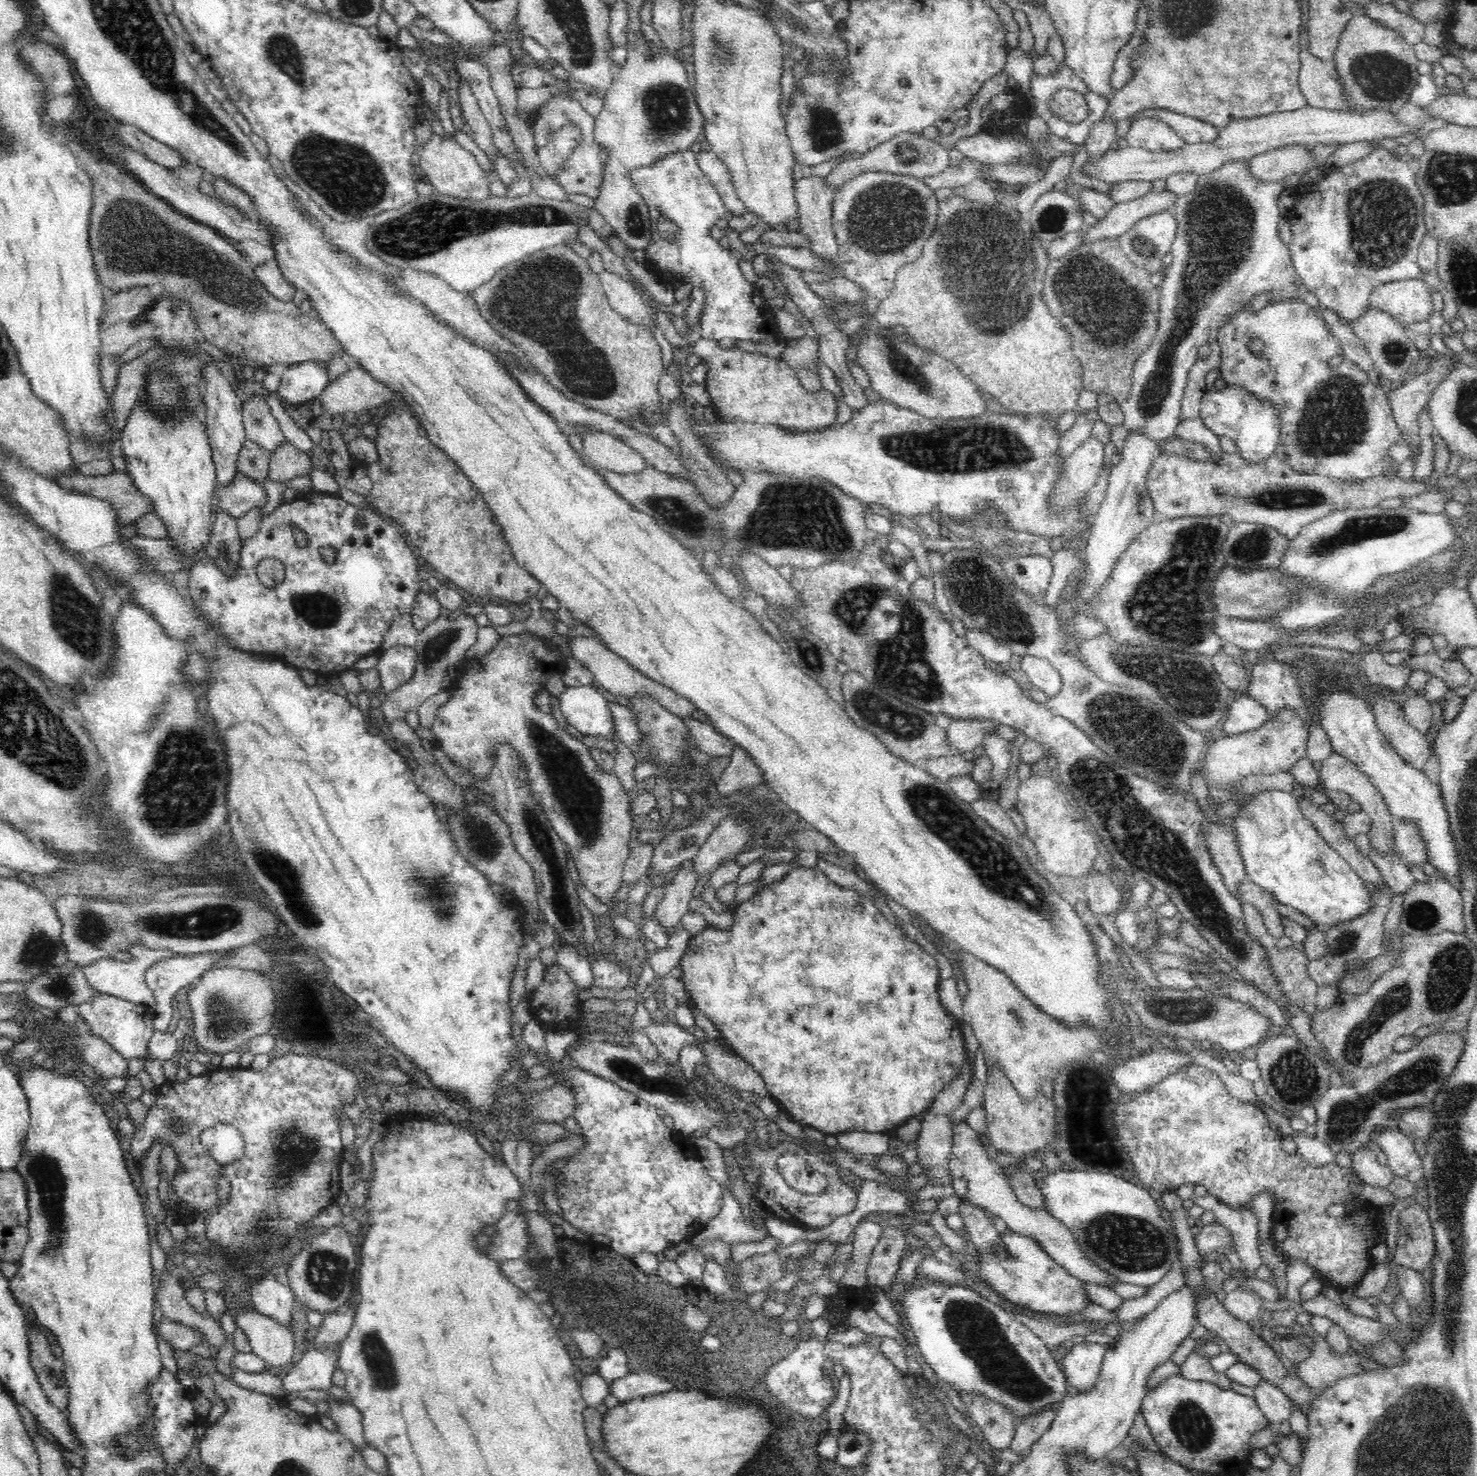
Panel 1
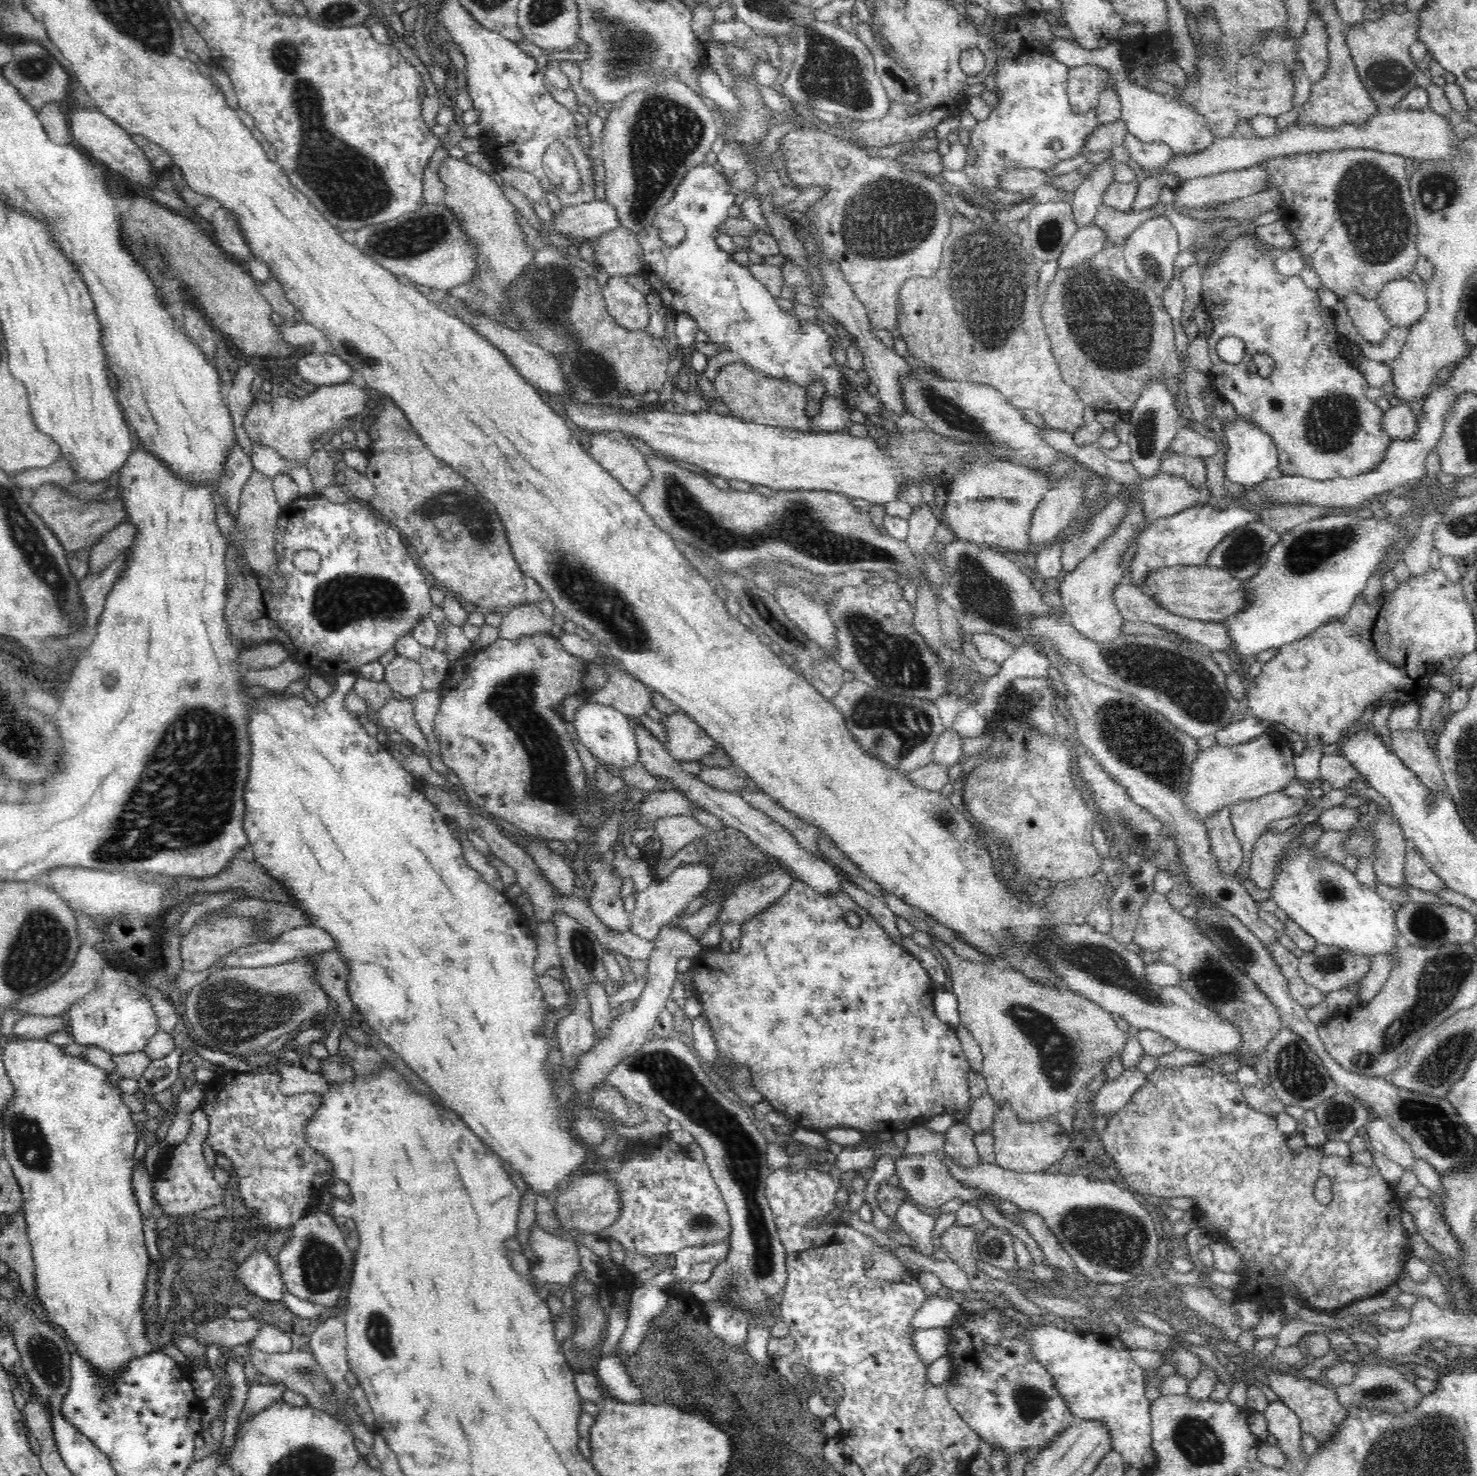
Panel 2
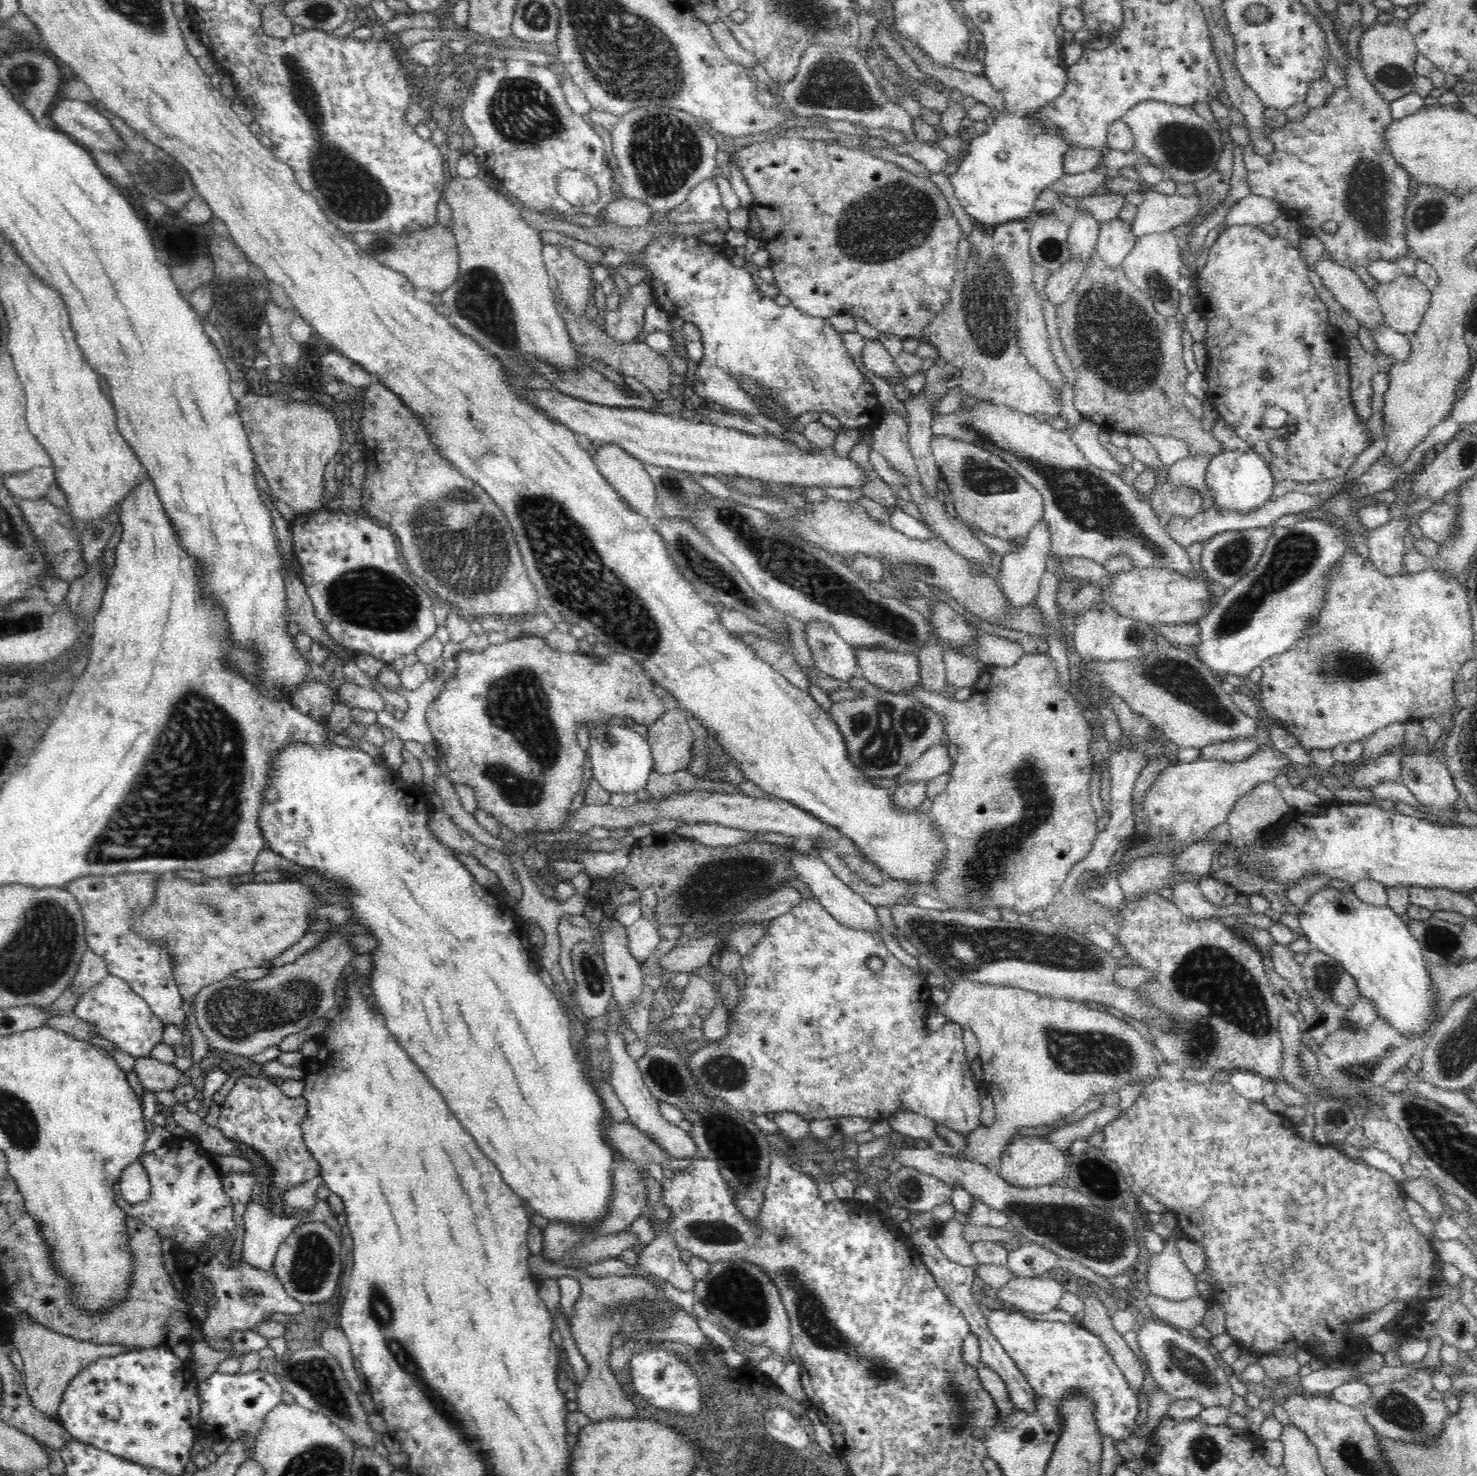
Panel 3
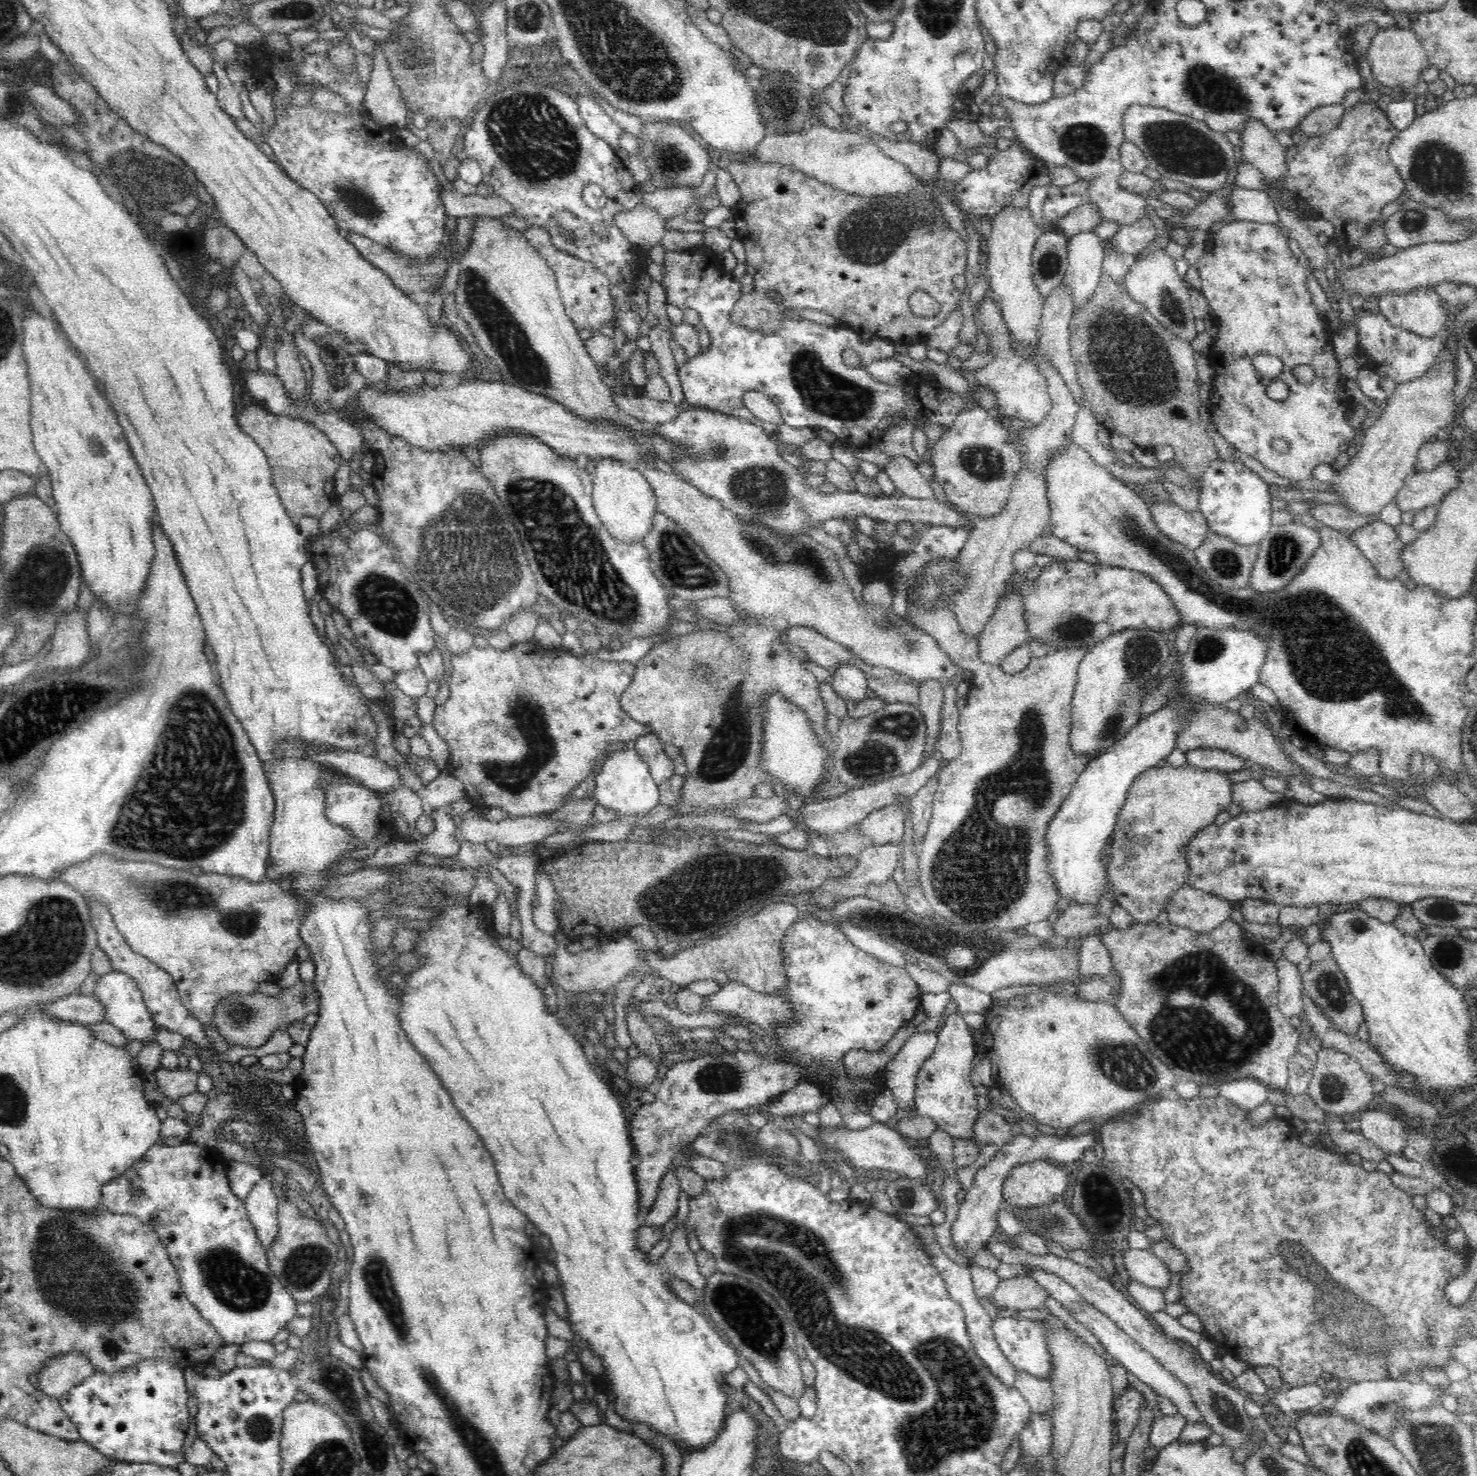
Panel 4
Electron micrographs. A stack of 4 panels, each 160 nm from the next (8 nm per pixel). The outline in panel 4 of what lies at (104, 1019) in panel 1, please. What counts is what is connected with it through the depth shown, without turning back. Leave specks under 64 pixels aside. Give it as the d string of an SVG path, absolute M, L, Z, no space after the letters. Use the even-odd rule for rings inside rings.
M113 970L97 980L93 994L106 1007L107 1022L116 1026L129 1041L143 1041L144 1046L156 1043L156 1024L146 1008L144 997L134 979Z

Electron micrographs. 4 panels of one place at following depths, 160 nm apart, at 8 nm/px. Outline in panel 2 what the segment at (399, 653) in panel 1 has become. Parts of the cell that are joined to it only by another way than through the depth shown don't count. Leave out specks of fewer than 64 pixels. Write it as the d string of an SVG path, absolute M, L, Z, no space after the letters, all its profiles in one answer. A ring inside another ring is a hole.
M397 655L385 669L385 680L394 694L401 697L413 697L422 692L424 673L422 666L415 660Z

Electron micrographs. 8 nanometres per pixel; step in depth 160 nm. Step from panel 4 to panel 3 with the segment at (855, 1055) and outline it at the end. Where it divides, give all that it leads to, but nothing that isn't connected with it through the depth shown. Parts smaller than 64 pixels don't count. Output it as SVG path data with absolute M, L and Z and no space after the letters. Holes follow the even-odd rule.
M954 980L951 992L949 993L945 1004L930 1004L929 1016L934 1015L935 1013L940 1013L940 1015L946 1016L946 1019L950 1019L950 1022L953 1021L958 1023L962 1028L970 1028L974 1031L980 1043L979 1058L982 1061L984 1069L982 1080L986 1081L986 1090L991 1092L994 1101L994 1124L992 1124L990 1128L980 1125L967 1136L968 1146L966 1146L966 1150L962 1153L964 1158L968 1161L979 1162L980 1164L996 1166L998 1168L998 1164L1002 1158L1000 1154L1006 1150L1006 1146L1010 1144L1014 1136L1018 1135L1019 1128L1022 1128L1023 1126L1034 1128L1045 1124L1052 1125L1053 1123L1056 1123L1057 1120L1068 1116L1068 1114L1076 1112L1080 1106L1084 1106L1088 1100L1092 1100L1092 1098L1098 1096L1098 1094L1108 1094L1111 1090L1117 1090L1119 1093L1129 1084L1142 1083L1145 1085L1151 1081L1160 1079L1162 1075L1160 1071L1160 1058L1158 1058L1159 1054L1153 1049L1153 1046L1146 1041L1146 1038L1138 1032L1138 1030L1135 1030L1129 1024L1122 1022L1120 1018L1108 1014L1102 1008L1086 1002L1068 998L1058 998L1053 995L1044 995L1038 992L1032 992L1031 990L1024 990L1017 986L994 986L993 984L980 984L979 982L972 982L970 980Z

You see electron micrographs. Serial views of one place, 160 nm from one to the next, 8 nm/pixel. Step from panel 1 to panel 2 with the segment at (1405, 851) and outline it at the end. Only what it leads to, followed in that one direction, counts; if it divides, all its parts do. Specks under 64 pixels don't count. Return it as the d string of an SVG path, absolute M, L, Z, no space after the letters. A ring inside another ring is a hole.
M1409 844L1406 852L1406 862L1404 868L1405 884L1424 892L1438 894L1442 888L1446 888L1446 883L1438 877L1436 871L1430 866L1430 862L1422 854Z

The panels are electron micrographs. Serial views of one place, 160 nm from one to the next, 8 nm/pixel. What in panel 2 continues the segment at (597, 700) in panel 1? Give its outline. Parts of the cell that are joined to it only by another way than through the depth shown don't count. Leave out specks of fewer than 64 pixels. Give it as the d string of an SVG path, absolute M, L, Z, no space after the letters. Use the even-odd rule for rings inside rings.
M586 702L575 712L575 730L578 734L578 739L586 748L589 748L592 756L610 772L617 773L622 768L630 768L638 763L640 749L636 743L636 735L632 729L632 723L621 712L618 712L611 706L603 704L594 704Z

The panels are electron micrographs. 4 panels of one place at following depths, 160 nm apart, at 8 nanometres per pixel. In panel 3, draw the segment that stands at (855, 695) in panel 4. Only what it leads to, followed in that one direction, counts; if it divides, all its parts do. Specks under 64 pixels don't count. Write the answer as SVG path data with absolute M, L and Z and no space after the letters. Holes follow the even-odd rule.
M810 622L806 624L806 642L811 650L815 667L834 680L849 682L857 675L861 675L856 661L856 651L843 638L838 636L834 627L827 622Z

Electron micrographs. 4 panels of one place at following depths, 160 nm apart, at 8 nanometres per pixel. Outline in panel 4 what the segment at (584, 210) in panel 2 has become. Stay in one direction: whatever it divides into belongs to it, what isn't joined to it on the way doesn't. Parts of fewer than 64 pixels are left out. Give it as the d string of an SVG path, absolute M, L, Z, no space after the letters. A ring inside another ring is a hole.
M688 186L659 188L654 193L644 192L644 194L644 197L642 197L642 194L639 194L641 202L638 204L638 206L640 206L640 204L643 204L643 206L649 206L654 207L654 209L658 209L658 213L664 217L664 220L680 214L685 214L686 210L690 210L690 208L694 208L694 206L696 207L696 204L694 202L694 194L696 194L696 189Z

